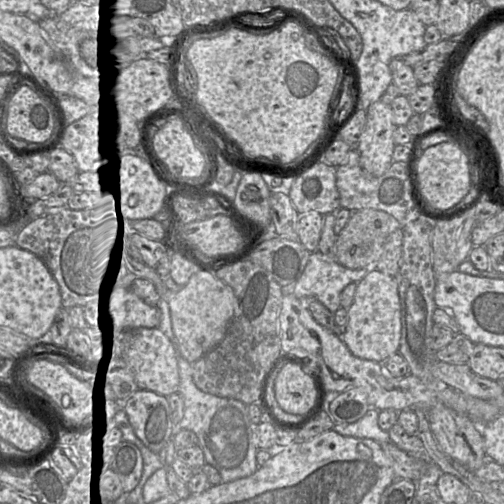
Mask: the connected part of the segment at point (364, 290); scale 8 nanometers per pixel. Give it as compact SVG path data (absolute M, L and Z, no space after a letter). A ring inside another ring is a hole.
M371 269L357 283L354 301L347 314L348 321L341 339L354 356L382 363L397 353L401 337L401 304L397 281L393 276Z

